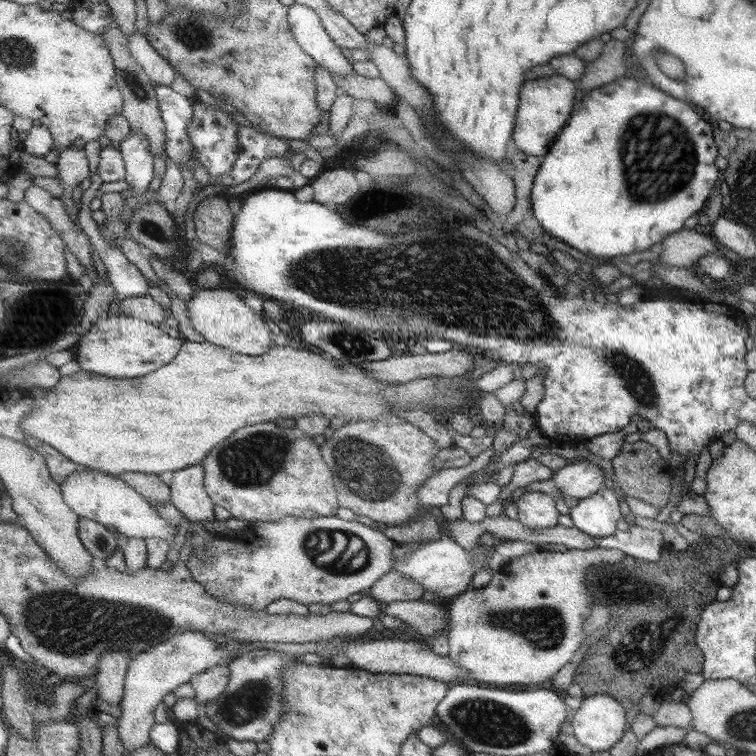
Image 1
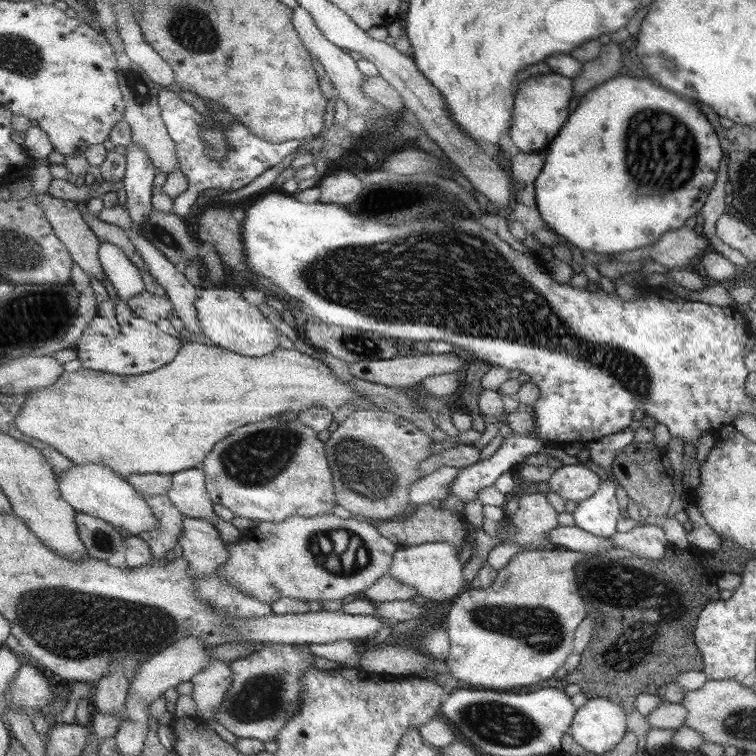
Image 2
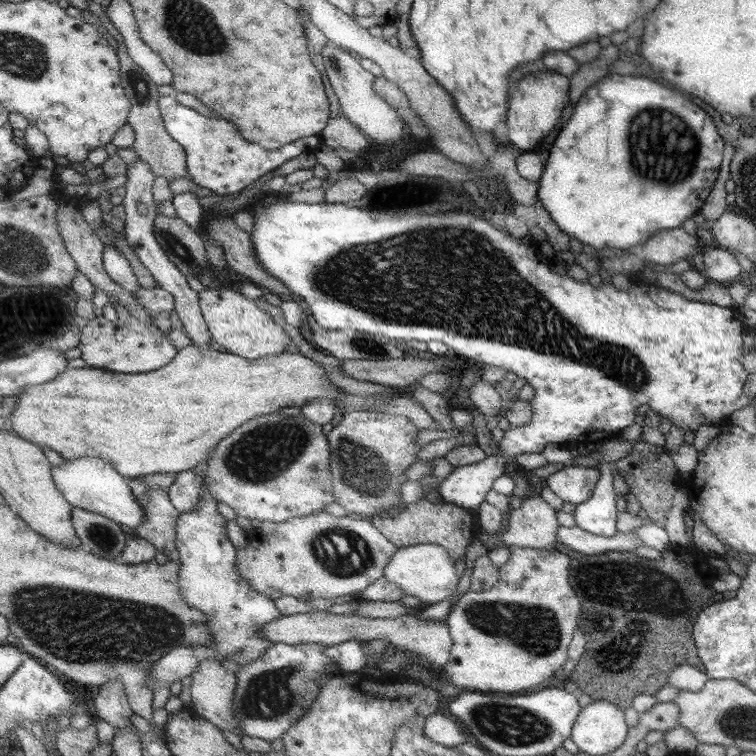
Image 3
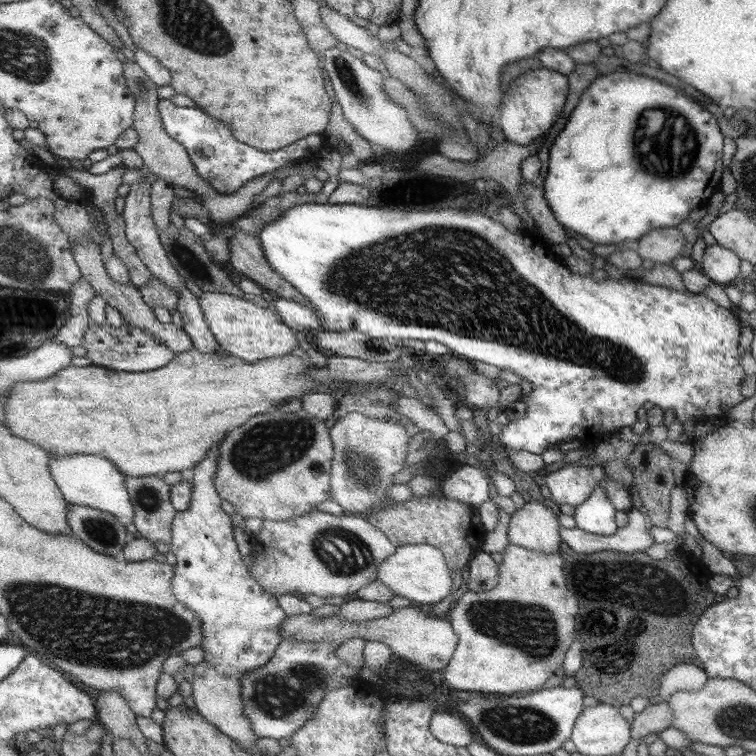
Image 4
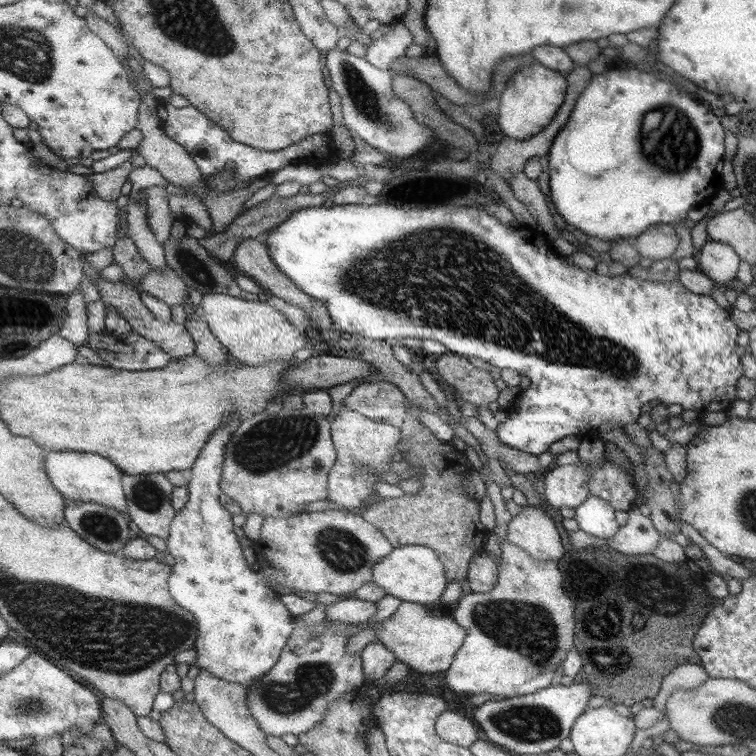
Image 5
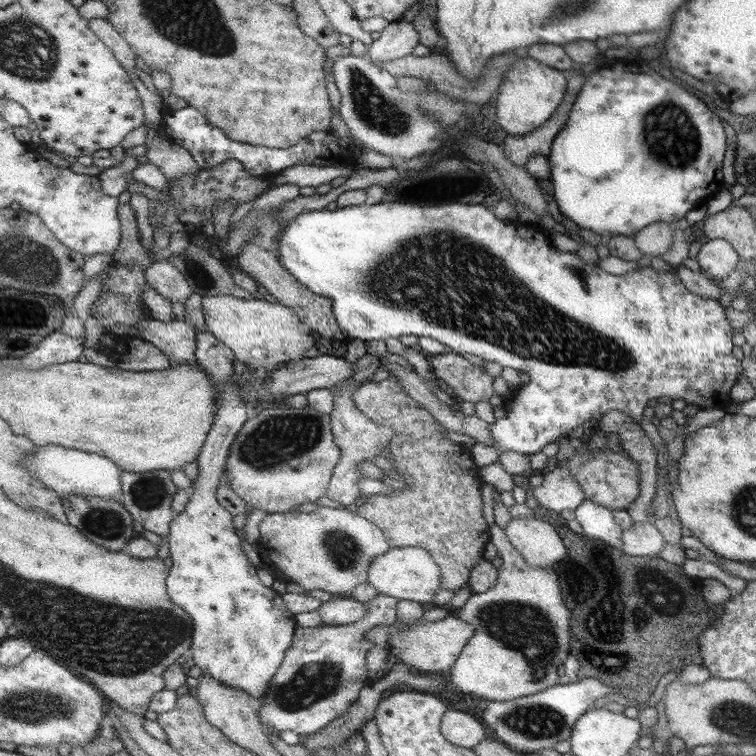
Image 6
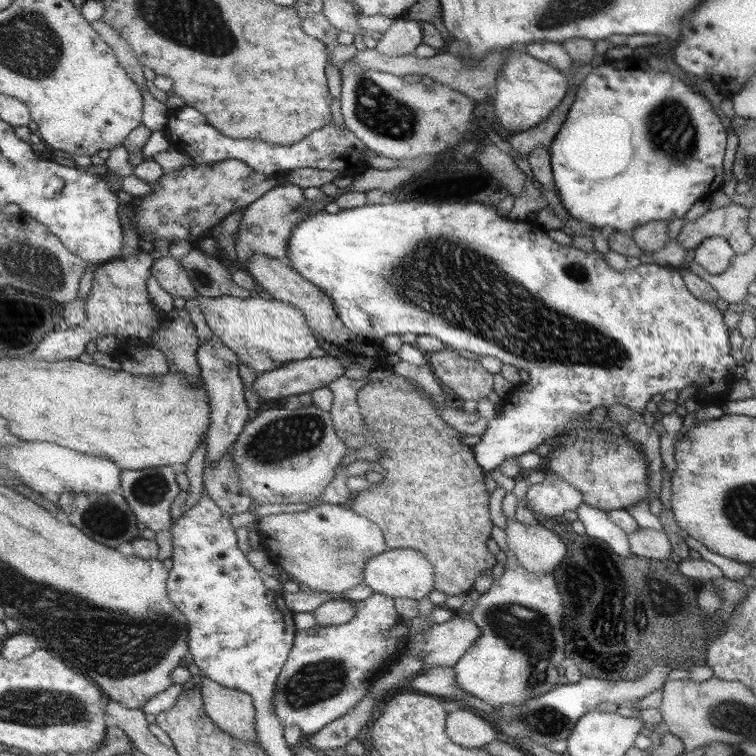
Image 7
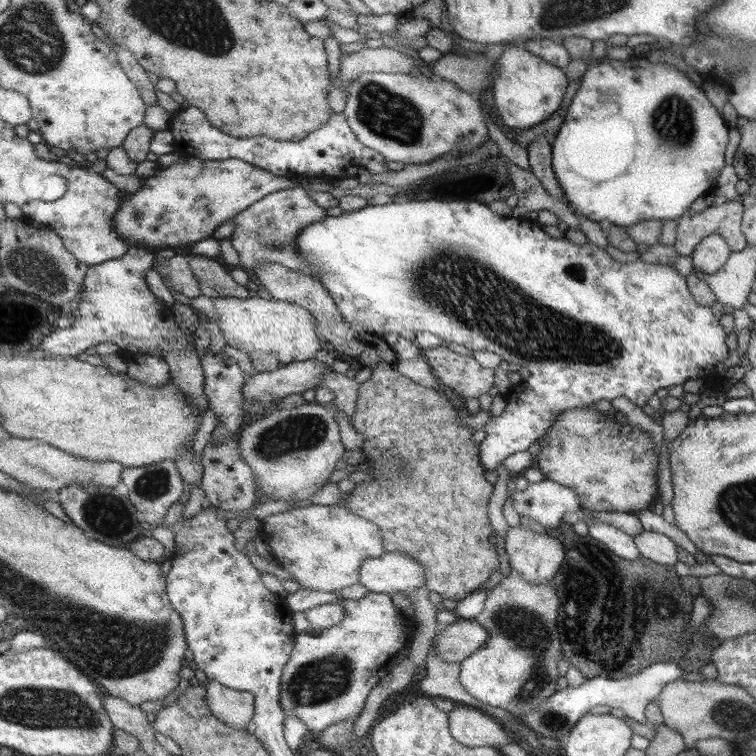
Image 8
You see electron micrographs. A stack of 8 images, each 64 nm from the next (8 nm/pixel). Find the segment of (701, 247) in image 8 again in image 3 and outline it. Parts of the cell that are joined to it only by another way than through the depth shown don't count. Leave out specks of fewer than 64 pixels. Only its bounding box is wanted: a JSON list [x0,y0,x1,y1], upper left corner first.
[703,246,742,283]

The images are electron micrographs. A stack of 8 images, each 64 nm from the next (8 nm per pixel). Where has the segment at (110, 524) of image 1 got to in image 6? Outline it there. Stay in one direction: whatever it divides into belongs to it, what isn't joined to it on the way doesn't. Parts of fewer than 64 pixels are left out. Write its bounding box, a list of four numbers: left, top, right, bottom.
[23,444,123,501]

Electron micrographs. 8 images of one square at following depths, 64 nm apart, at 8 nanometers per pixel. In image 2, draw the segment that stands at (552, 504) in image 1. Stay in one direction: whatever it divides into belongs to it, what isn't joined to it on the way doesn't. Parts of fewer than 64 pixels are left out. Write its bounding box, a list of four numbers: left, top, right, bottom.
[464,493,558,584]

